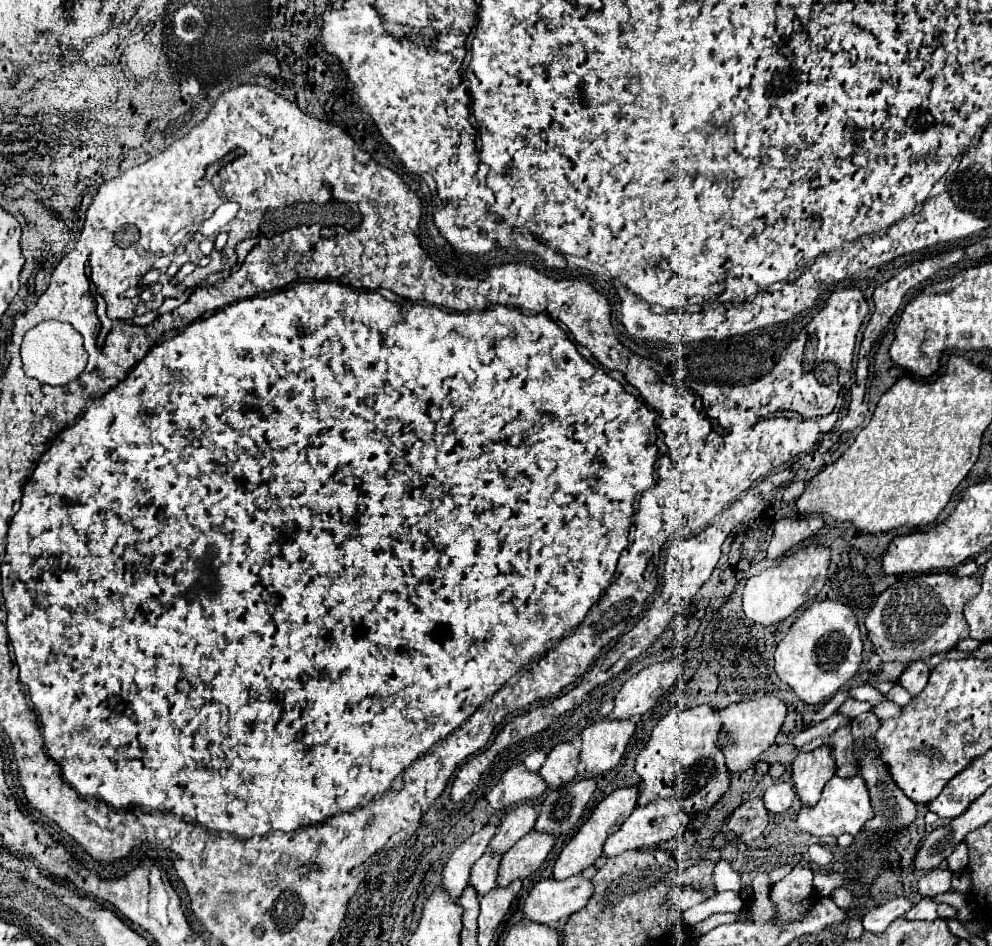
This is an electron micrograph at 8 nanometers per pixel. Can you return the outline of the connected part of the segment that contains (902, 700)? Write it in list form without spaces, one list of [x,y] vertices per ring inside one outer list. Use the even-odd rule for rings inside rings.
[[[902,686],[894,687],[886,694],[886,697],[899,706],[904,706],[912,698],[912,696]]]

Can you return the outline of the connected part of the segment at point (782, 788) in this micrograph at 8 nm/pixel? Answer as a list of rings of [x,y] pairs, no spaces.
[[[775,782],[763,794],[763,804],[771,814],[785,812],[793,802],[795,802],[795,792],[793,786],[787,782]]]

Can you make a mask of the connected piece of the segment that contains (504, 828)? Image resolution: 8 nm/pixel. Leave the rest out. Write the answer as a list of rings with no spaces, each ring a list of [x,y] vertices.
[[[519,804],[511,808],[497,826],[497,834],[489,842],[489,850],[495,854],[505,854],[519,838],[523,838],[535,824],[537,812],[531,804]]]

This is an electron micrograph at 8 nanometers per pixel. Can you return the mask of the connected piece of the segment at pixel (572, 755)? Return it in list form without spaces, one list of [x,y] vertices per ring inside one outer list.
[[[565,742],[565,744],[557,744],[547,754],[539,774],[551,788],[559,788],[575,780],[577,766],[579,766],[579,750],[571,742]]]

